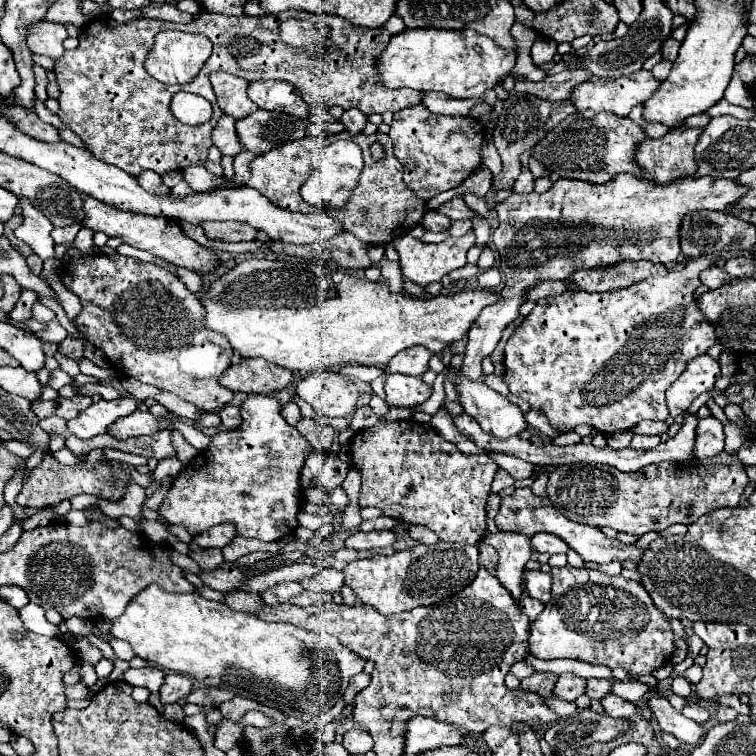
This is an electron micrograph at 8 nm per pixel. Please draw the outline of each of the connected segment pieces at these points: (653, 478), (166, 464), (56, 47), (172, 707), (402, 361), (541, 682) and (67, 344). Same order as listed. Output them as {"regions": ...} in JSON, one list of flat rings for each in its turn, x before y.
{"regions":[[[720,452,718,456,706,458,706,460,692,460,686,464,678,464,678,462,652,464,652,466,648,466,636,474,618,472,616,468,610,468,608,464,562,466,562,468,554,468,550,472,546,492,548,492,548,498,554,504,554,508,574,522,596,526,596,528,610,526,618,532,626,532,626,534,634,534,634,536,640,536,640,534,650,532,650,530,660,532,660,530,666,530,668,526,678,524,678,522,692,524,700,516,712,512,716,508,738,506,740,496,742,496,744,488,748,486,746,470,744,470,742,462,738,460,738,456,732,456,728,452]],[[165,458,164,460,160,460,156,466,156,470,154,470,154,476,156,476,154,482,162,484,162,480,166,476,178,476,180,470,182,470,182,466,184,464,178,458]],[[38,22,34,28,30,28,28,46,34,54,44,54,52,60,60,60,64,54,62,42,68,38,68,32,62,24,54,22]],[[166,704,162,716,170,722,176,722,176,724,182,724,182,720,184,720,184,712,182,712,180,704]],[[414,346,398,352,390,360,390,372,400,372,408,376,420,376,428,370,428,360,432,358,432,352,424,346]],[[534,672,528,678,522,678,522,690,528,692,536,692,538,696,550,696,552,688,556,684,556,676,554,674,544,674,544,672]],[[66,338,64,342,62,342,62,348,64,348,64,352,68,354,68,356,74,356,74,360,76,362,80,362,82,358,84,358,84,340,80,340,80,338]]]}

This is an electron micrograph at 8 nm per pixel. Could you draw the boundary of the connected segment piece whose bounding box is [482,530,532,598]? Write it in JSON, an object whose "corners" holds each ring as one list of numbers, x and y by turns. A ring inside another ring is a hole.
{"corners":[[486,532,482,544,490,544,498,550,498,572,496,578,510,590,514,598,522,594,522,572,526,562,530,560,530,536,522,536,518,532]]}

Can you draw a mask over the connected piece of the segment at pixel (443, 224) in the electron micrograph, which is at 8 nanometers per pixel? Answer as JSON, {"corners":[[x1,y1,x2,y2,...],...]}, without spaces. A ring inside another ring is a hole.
{"corners":[[430,212,430,216,426,216,426,220,422,220,422,226,426,230,432,230,432,232,444,232,450,228,450,218,440,214,440,212]]}

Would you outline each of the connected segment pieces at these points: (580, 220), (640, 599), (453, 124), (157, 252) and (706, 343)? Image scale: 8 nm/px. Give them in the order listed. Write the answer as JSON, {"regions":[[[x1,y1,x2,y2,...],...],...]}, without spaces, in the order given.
{"regions":[[[616,174,604,184,560,178,544,194,536,194,536,192,512,194,504,202,498,202,496,212,500,224,494,230,494,248,498,250,500,256,500,272,504,276,504,284,502,290,498,292,500,300,486,306,468,331,468,342,464,352,466,358,462,364,462,372,466,372,466,376,470,376,472,380,478,380,482,376,482,358,494,352,496,344,502,338,502,330,506,328,506,322,512,322,518,316,520,306,526,300,526,292,534,284,542,280,566,280,568,274,574,270,594,268,598,264,616,264,622,260,650,260,650,262,660,262,670,266,676,262,680,254,678,228,682,216,702,208,726,212,726,206,742,198,742,194,744,188,734,180,720,180,712,176,678,178,668,186,658,186,654,182,640,180,632,174]],[[570,564,562,568,552,568,552,600,546,604,544,612,530,624,530,654,542,660,554,658,574,658,590,664,604,664,610,668,622,668,632,674,652,674,674,652,674,634,670,622,654,606,650,594,642,584,626,580,622,576,606,576,598,570,574,568]],[[418,104,394,114,388,134,394,142,394,154,404,168,406,186,422,200,456,188,480,166,484,132,482,124,470,116,434,116,424,104]],[[82,196,82,210,84,210,84,220,82,226,90,228,90,230,100,230,106,236,118,236,122,238,128,246,152,252,158,258,164,258,176,266,184,266,188,270,196,270,196,272,208,272,214,270,218,266,216,256,206,250,204,246,196,244,194,240,186,238,184,232,166,218,156,218,156,216,134,216,132,212,122,212,118,208,110,208,106,204,102,204,100,200,94,200,92,196]],[[726,252,698,256,680,272,652,276,628,288,604,294,568,290,560,296,538,300,504,348,504,382,510,392,520,392,518,396,530,404,530,410,542,412,558,432,572,432,580,424,590,424,602,434,616,434,630,430,642,420,666,420,666,388,684,372,692,358,706,354,716,344,714,328,702,318,694,292,700,286,698,274,716,264,720,254]]]}

